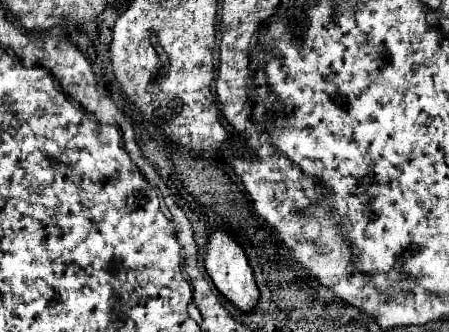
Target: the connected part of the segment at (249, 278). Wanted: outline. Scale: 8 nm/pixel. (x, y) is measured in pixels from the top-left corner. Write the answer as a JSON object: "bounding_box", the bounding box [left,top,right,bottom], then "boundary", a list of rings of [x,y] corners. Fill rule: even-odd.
{"bounding_box":[205,228,259,312],"boundary":[[[225,228],[213,230],[207,240],[209,240],[207,242],[207,254],[205,254],[205,270],[207,270],[207,274],[211,276],[213,284],[217,286],[217,290],[227,300],[231,300],[239,310],[249,312],[257,304],[259,290],[257,290],[255,280],[253,280],[253,270],[249,266],[249,260],[245,256],[243,248],[231,238],[231,234]]]}

